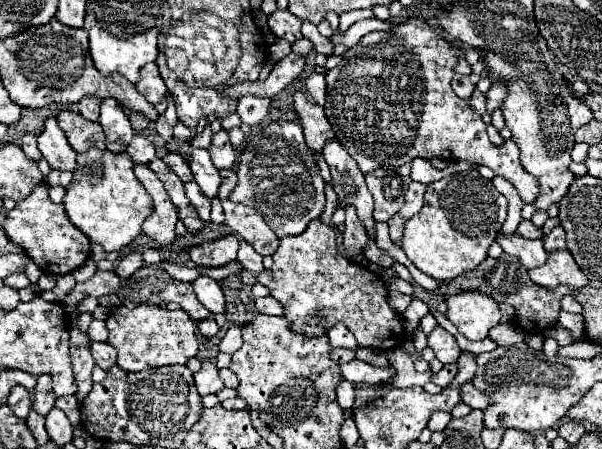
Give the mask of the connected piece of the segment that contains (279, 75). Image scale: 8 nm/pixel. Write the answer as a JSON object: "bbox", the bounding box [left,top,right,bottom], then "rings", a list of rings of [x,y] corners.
{"bbox":[224,53,306,97],"rings":[[[290,53],[286,55],[280,63],[274,65],[274,69],[270,71],[266,81],[256,81],[256,83],[236,83],[232,87],[228,87],[224,93],[232,95],[232,97],[244,97],[244,95],[256,95],[256,97],[274,97],[276,93],[280,93],[286,85],[290,85],[296,77],[300,77],[300,73],[304,71],[306,59]]]}

